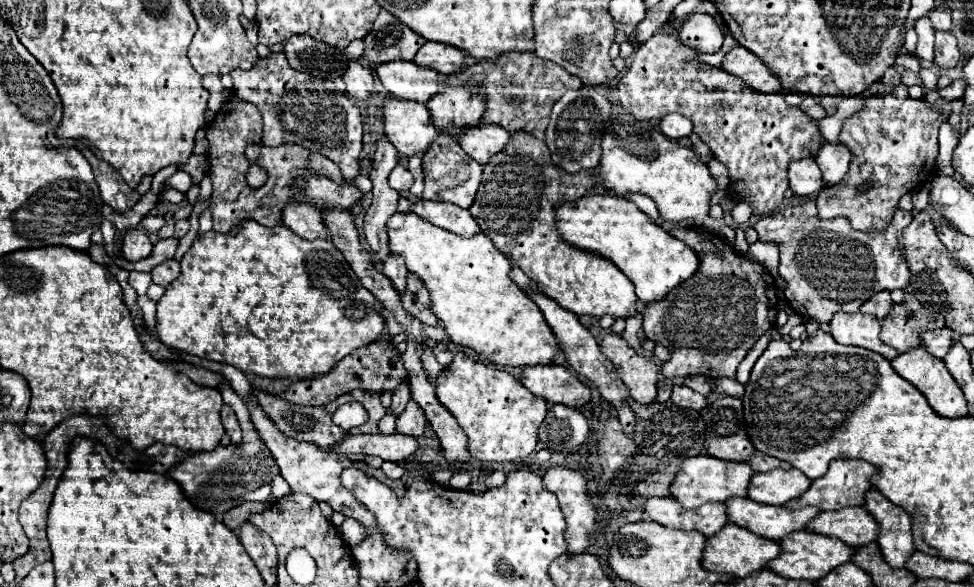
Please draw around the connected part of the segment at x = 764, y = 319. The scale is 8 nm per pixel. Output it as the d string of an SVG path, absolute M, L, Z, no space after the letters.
M674 227L670 229L670 233L696 251L696 255L700 257L700 269L688 281L672 289L664 299L646 305L642 323L644 333L650 341L664 345L670 353L680 353L680 349L688 349L688 375L704 375L708 379L718 379L718 377L736 379L736 369L740 361L748 355L758 337L762 337L768 329L776 325L778 309L776 309L776 295L772 295L772 291L776 293L774 277L762 265L738 253L720 235L714 235L706 229Z

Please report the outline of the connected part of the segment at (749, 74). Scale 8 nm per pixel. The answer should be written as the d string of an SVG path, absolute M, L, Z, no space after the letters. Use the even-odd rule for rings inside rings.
M740 45L728 53L728 57L722 63L722 69L744 79L756 91L764 91L764 93L782 91L780 79L774 73L768 73L768 65L764 65L760 57L748 53L748 49Z

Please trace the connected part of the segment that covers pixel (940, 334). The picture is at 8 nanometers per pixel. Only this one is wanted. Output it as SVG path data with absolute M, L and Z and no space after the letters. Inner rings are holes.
M936 329L936 331L926 331L922 333L922 345L938 359L944 359L948 349L952 347L952 341L958 341L956 333L952 329Z

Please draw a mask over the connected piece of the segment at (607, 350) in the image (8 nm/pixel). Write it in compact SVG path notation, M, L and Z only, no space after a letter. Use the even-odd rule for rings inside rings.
M606 333L600 341L602 353L614 363L620 379L630 389L630 397L638 403L656 401L658 367L652 359L638 355L624 337L616 333Z

